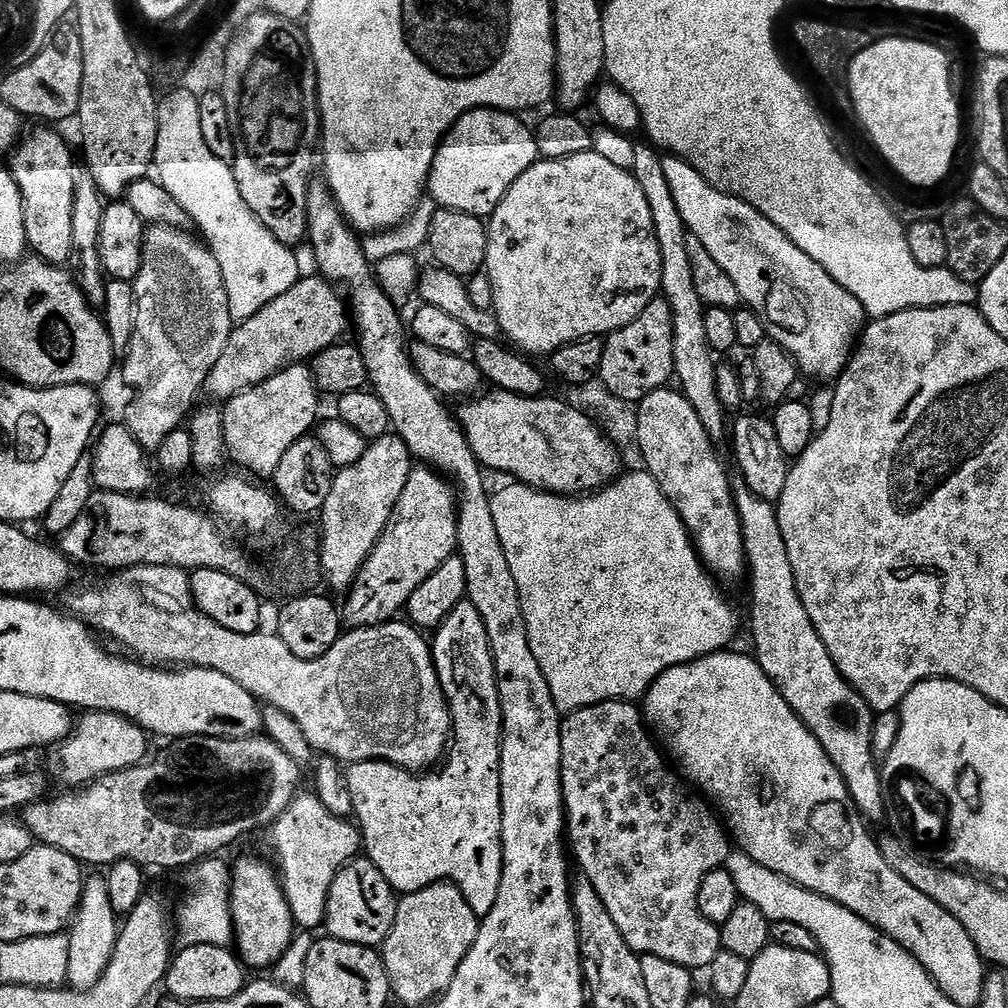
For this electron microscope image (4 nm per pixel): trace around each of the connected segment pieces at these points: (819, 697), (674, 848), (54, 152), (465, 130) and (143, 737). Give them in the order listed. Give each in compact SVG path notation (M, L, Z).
M743 482L735 485L732 497L742 526L746 580L752 583L754 659L786 698L790 710L818 738L822 750L842 774L860 815L869 821L879 816L881 819L885 815L884 787L878 762L872 756L874 713L834 666L826 646L822 646L822 638L818 638L818 630L810 622L810 614L806 614L806 606L802 606L773 501L758 498Z
M604 700L600 704L579 708L576 712L567 713L560 729L562 730L562 794L564 795L564 815L566 817L566 840L570 845L570 852L574 860L574 855L576 855L576 860L580 863L579 871L592 883L594 890L598 890L598 898L602 898L606 910L610 910L610 918L614 918L618 930L622 930L622 938L626 938L626 942L637 954L666 958L666 962L678 962L678 966L686 966L693 970L708 969L714 962L714 958L718 958L718 954L722 951L720 929L706 918L702 918L702 914L698 910L698 890L701 888L702 878L706 878L706 874L710 874L716 868L725 867L728 863L730 836L721 817L713 811L707 799L697 795L669 767L661 749L654 743L653 737L645 725L641 709L635 703L626 700Z
M36 126L17 143L10 156L10 171L22 196L31 255L47 264L64 266L71 261L74 246L74 174L78 166L72 158L71 146L52 128L55 127Z
M476 108L458 118L434 154L426 189L431 200L441 208L462 210L462 214L491 217L502 198L506 198L510 186L540 156L535 131L520 120L523 119L519 115L499 112L497 108Z
M89 712L75 721L74 731L67 740L59 745L60 776L75 790L91 784L97 776L107 776L110 772L121 772L133 768L135 764L145 763L148 752L149 733L127 720L125 716L116 716L112 712Z

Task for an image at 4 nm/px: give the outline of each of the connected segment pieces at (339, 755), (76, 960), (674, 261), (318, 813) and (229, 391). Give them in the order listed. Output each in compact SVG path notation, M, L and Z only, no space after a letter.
M143 564L109 576L112 576L109 580L93 588L74 593L68 600L67 611L87 624L93 633L117 640L131 659L149 666L218 670L218 674L234 678L242 690L267 707L286 713L302 728L302 734L306 734L317 753L341 762L384 760L401 770L420 774L435 769L445 759L452 740L452 715L436 673L436 663L432 661L429 641L424 641L425 633L411 623L389 622L372 628L353 628L341 634L324 656L303 660L290 654L279 634L267 630L252 636L234 634L202 614L192 603L192 582L185 569Z
M89 875L84 882L84 893L76 914L67 929L68 978L67 983L77 990L93 988L102 978L106 966L110 966L116 939L120 937L120 924L114 906L110 906L110 894L106 890L104 876Z
M637 143L634 150L634 166L632 177L642 186L642 194L646 194L646 203L650 206L650 218L654 218L654 234L658 238L658 246L662 250L662 282L660 291L667 300L674 318L674 373L680 379L679 391L694 406L698 418L702 418L702 426L712 435L713 441L725 439L726 413L722 402L718 402L718 390L714 387L714 374L717 361L706 342L706 322L704 321L704 304L698 298L698 290L694 290L694 274L690 271L690 257L686 254L686 238L689 236L687 226L682 222L682 214L678 214L678 206L674 202L674 194L666 183L666 172L661 153L651 143Z
M314 794L297 795L292 804L267 829L268 844L276 855L274 867L286 894L297 929L316 930L323 925L326 902L334 878L362 852L360 829L351 819L339 820Z
M319 274L305 275L294 286L290 286L286 294L278 294L278 298L270 302L270 306L262 306L262 310L258 310L254 318L239 321L232 329L226 350L222 350L222 358L214 362L214 370L210 370L203 391L220 400L216 402L233 400L238 394L266 382L266 378L286 370L292 364L311 361L322 350L341 343L345 339L344 331L347 328L349 331L350 328L350 312L346 307L345 297L340 297L336 292L339 292L337 285L331 280L325 280Z

